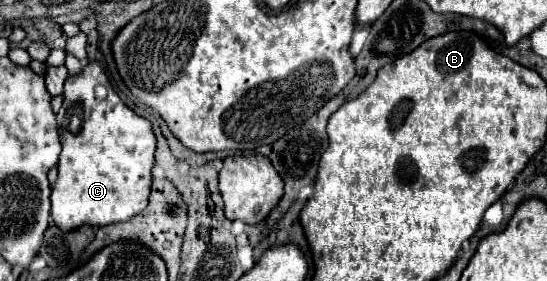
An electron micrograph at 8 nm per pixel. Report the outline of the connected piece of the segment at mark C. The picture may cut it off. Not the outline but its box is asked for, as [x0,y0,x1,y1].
[52,62,156,232]

